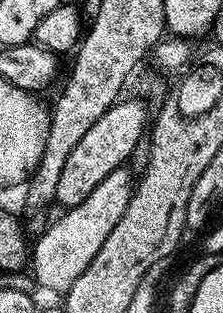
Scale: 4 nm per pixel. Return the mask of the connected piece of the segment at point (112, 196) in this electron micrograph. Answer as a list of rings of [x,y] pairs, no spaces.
[[[122,167],[111,171],[83,203],[68,206],[65,213],[41,238],[37,241],[37,246],[31,249],[31,269],[37,276],[37,281],[45,289],[61,289],[67,291],[79,275],[99,255],[99,247],[103,247],[107,235],[115,231],[115,223],[123,219],[123,211],[127,211],[127,203],[133,198],[135,188],[134,174],[128,173],[128,168]]]

